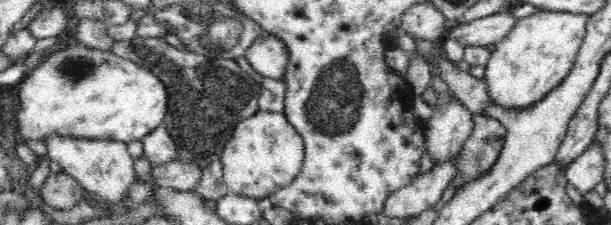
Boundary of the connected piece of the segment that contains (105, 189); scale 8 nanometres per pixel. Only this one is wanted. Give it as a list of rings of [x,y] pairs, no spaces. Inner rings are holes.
[[[49,135],[44,143],[50,160],[58,163],[64,173],[72,176],[83,190],[99,194],[104,203],[123,201],[127,197],[127,189],[136,180],[135,160],[130,157],[126,142]]]

